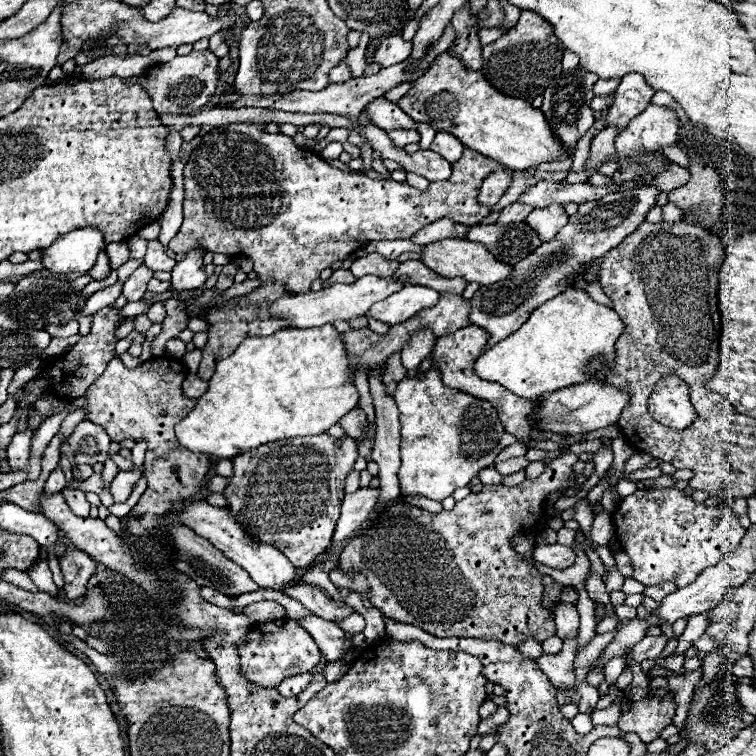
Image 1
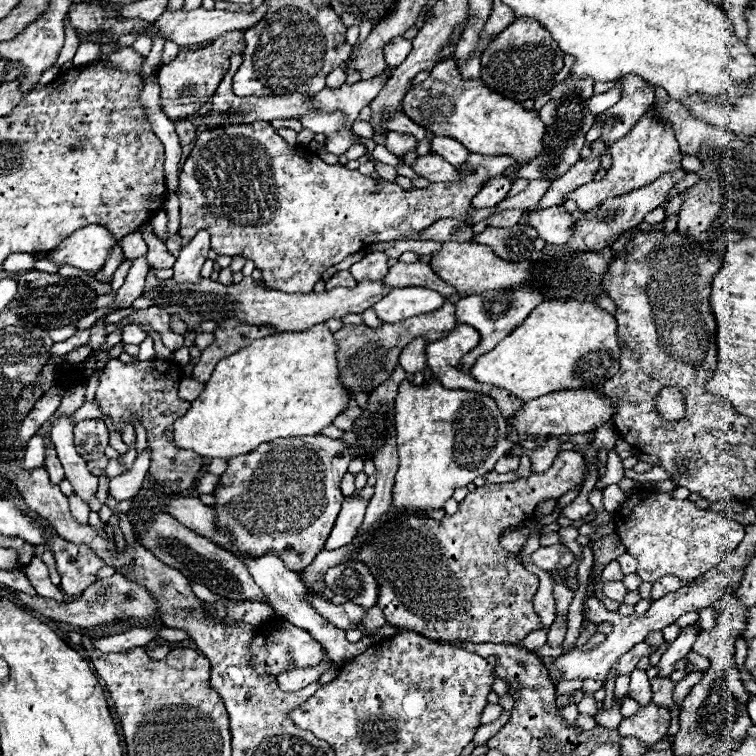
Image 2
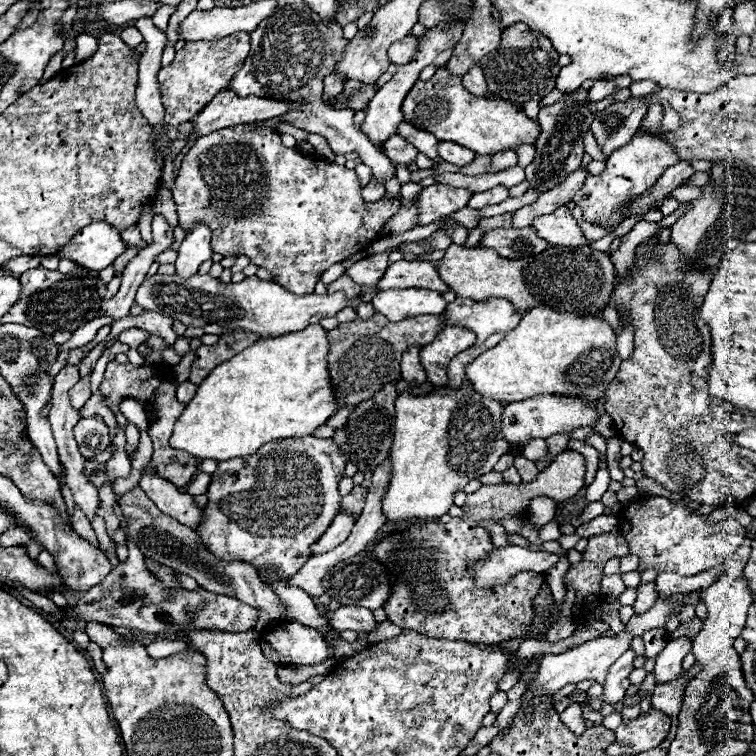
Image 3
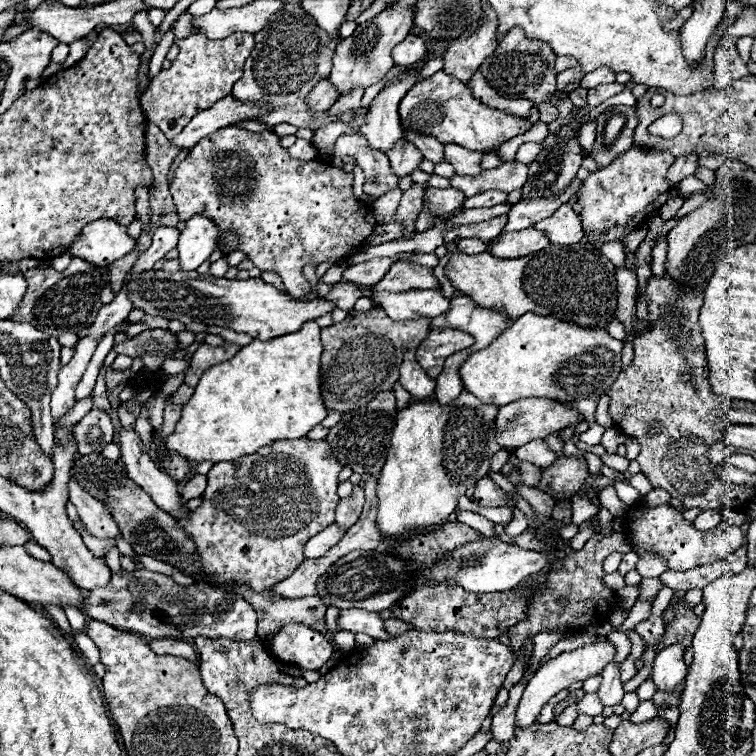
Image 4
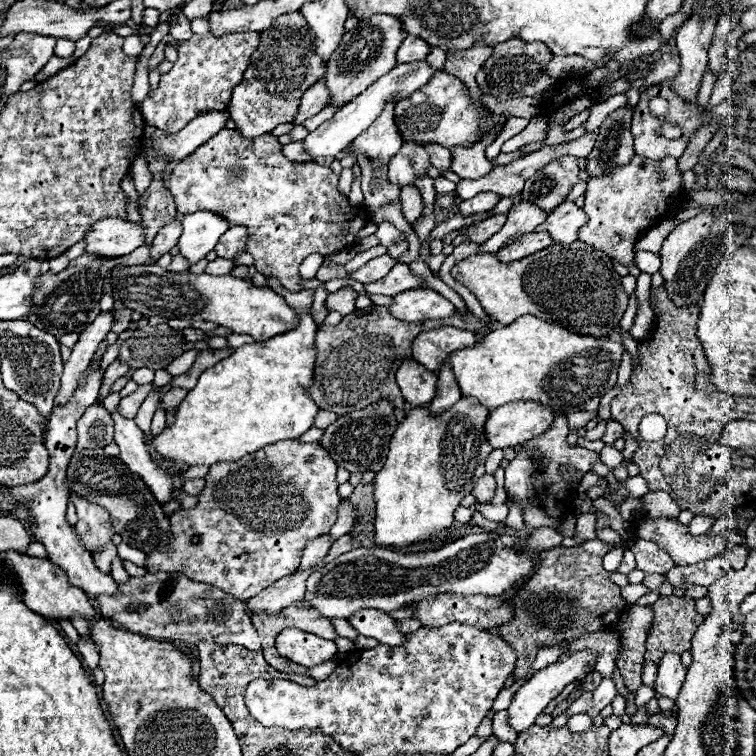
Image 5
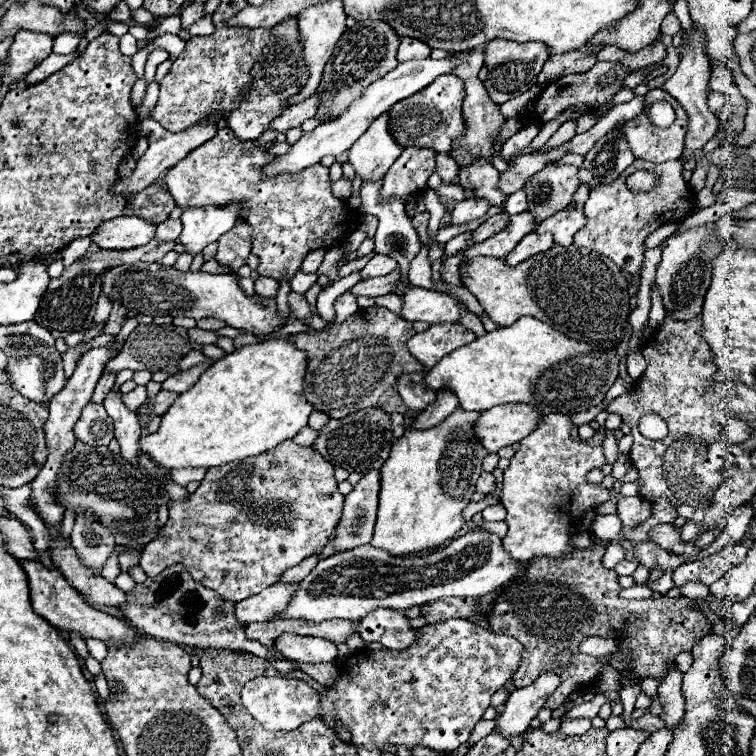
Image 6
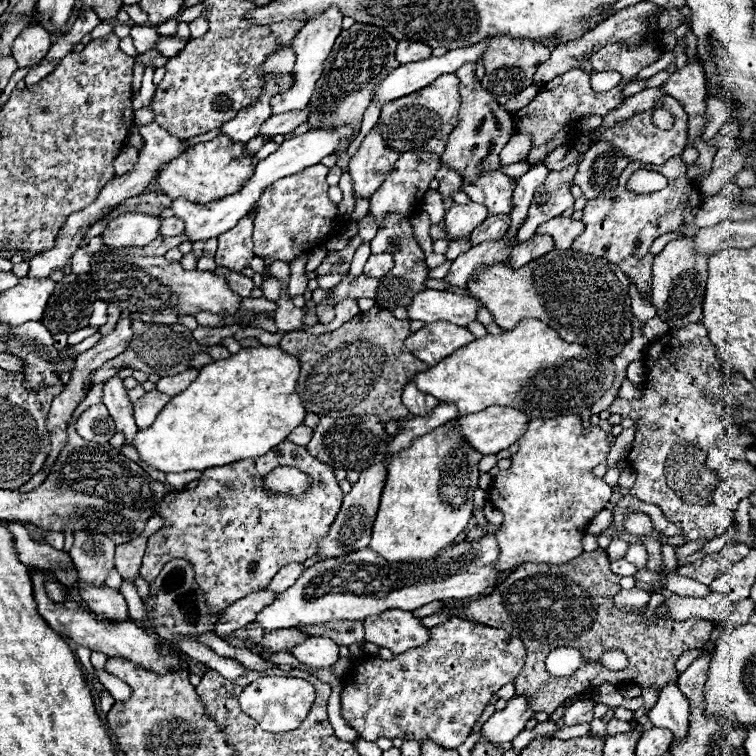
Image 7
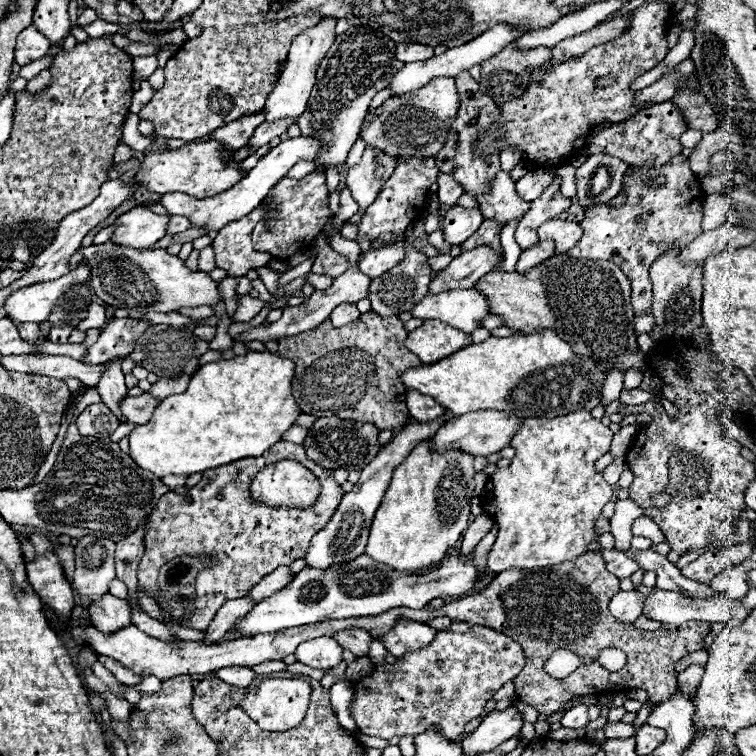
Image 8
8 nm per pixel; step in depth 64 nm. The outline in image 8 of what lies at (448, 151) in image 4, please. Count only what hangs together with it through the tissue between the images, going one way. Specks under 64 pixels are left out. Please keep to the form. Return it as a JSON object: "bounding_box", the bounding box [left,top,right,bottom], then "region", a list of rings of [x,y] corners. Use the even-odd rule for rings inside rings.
{"bounding_box":[478,172,530,226],"region":[[[500,172],[496,176],[496,180],[492,180],[490,188],[492,188],[492,192],[488,196],[478,198],[480,210],[484,210],[486,220],[496,220],[498,224],[506,226],[508,222],[518,220],[528,212],[530,202],[522,200],[516,194],[514,180],[510,178],[510,174]]]}

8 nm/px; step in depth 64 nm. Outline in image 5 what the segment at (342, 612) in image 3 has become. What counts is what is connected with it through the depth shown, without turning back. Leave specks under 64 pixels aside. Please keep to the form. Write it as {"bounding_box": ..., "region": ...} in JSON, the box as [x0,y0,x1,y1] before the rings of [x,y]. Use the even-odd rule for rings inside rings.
{"bounding_box":[348,612,406,646],"region":[[[356,612],[348,622],[358,630],[358,634],[374,638],[380,644],[400,646],[406,640],[406,634],[398,630],[398,620],[386,612]]]}

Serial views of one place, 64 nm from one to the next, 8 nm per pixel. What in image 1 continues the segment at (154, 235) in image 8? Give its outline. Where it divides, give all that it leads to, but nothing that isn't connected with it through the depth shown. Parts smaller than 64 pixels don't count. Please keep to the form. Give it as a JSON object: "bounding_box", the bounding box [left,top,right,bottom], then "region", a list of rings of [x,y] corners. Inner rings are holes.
{"bounding_box":[42,228,106,272],"region":[[[98,228],[72,230],[42,250],[42,262],[50,272],[88,272],[94,268],[98,254],[106,248],[106,240]]]}

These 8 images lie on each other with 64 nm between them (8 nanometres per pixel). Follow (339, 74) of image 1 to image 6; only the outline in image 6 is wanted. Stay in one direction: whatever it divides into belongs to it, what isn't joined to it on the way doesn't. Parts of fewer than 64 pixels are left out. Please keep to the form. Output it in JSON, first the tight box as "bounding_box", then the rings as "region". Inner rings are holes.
{"bounding_box":[270,94,318,134],"region":[[[314,94],[308,100],[304,100],[302,104],[292,106],[292,108],[286,108],[286,112],[282,112],[282,116],[278,116],[276,120],[272,120],[270,130],[276,130],[276,132],[282,132],[284,134],[290,128],[298,128],[304,120],[314,118],[316,106],[318,106],[318,96]]]}

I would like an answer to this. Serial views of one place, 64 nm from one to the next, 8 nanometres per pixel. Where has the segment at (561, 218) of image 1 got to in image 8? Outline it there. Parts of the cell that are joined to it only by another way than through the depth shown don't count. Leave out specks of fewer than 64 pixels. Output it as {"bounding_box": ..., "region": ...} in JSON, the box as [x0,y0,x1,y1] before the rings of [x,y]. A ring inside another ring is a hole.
{"bounding_box":[538,220,582,252],"region":[[[550,220],[538,228],[540,240],[554,240],[558,252],[568,252],[582,237],[582,227],[570,220]]]}

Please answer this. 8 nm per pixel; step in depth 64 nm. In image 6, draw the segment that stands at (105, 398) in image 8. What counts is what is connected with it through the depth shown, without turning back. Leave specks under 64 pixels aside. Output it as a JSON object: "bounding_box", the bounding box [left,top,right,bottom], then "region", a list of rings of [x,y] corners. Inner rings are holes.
{"bounding_box":[104,386,140,466],"region":[[[116,386],[106,394],[104,406],[108,410],[108,416],[114,420],[114,436],[120,442],[122,456],[134,466],[138,466],[136,454],[140,454],[140,446],[138,446],[140,424],[138,424],[136,412],[126,408],[126,404],[122,402],[122,392]]]}

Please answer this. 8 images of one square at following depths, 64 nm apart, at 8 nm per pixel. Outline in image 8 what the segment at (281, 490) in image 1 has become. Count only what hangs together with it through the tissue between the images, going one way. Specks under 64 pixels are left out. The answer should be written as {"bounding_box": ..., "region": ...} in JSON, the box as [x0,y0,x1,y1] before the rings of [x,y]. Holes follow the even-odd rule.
{"bounding_box":[138,440,344,630],"region":[[[284,440],[276,442],[268,452],[264,452],[264,456],[244,458],[228,466],[212,468],[204,472],[200,484],[190,488],[186,496],[180,496],[176,492],[164,494],[156,508],[146,518],[148,524],[148,530],[144,534],[146,552],[138,564],[138,584],[146,590],[146,594],[152,600],[156,600],[160,592],[158,572],[168,560],[184,554],[216,556],[218,564],[214,568],[202,570],[196,578],[196,596],[192,600],[194,608],[180,618],[180,624],[194,630],[204,630],[208,628],[220,604],[224,604],[226,600],[244,598],[248,590],[254,584],[258,584],[266,574],[270,574],[278,566],[288,566],[290,562],[302,558],[308,550],[308,540],[312,540],[312,536],[320,528],[324,528],[328,518],[338,508],[342,496],[344,492],[340,484],[334,480],[330,470],[314,464],[306,456],[302,446]],[[284,458],[304,464],[320,480],[322,492],[318,496],[318,502],[310,510],[274,510],[248,500],[250,498],[248,486],[256,472],[262,470],[266,464]]]}

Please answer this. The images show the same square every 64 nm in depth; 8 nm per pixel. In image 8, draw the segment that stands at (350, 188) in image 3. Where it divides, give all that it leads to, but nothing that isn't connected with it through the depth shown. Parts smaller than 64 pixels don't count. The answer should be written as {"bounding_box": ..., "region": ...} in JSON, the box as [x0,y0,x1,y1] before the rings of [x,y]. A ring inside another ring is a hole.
{"bounding_box":[134,140,332,258],"region":[[[216,140],[188,142],[180,148],[168,148],[162,152],[146,152],[140,158],[140,166],[138,166],[134,178],[136,178],[136,182],[140,182],[140,186],[144,186],[152,194],[184,192],[194,198],[212,198],[212,196],[232,188],[242,178],[238,164],[226,166],[226,160],[230,160],[230,158],[232,158],[232,152],[224,150],[224,144],[220,144]],[[310,172],[306,178],[282,178],[272,190],[270,196],[278,200],[278,220],[274,228],[268,232],[264,228],[264,220],[258,224],[258,232],[254,232],[258,238],[252,238],[254,250],[258,252],[270,252],[274,258],[290,258],[298,250],[306,248],[312,238],[322,232],[328,218],[332,216],[328,210],[328,190],[324,182],[322,172]]]}

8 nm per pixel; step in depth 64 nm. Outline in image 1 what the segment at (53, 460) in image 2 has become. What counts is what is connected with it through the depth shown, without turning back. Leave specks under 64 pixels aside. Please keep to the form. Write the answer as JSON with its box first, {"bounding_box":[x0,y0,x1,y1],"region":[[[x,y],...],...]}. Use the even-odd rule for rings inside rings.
{"bounding_box":[44,466,64,494],"region":[[[56,466],[52,472],[50,472],[50,476],[48,476],[48,480],[46,480],[46,486],[44,486],[44,490],[48,492],[48,494],[54,494],[54,492],[60,492],[62,488],[64,488],[64,472],[62,472],[62,468],[60,466]]]}

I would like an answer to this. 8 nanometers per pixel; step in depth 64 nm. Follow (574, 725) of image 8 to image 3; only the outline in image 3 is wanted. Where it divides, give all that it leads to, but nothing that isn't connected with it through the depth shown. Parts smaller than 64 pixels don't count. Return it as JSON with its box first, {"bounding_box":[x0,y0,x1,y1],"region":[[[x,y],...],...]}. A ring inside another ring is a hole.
{"bounding_box":[602,650,634,704],"region":[[[628,650],[624,652],[624,656],[620,656],[610,668],[608,668],[608,674],[606,674],[606,682],[604,682],[604,692],[602,692],[602,700],[606,704],[616,704],[620,702],[624,696],[618,696],[618,688],[620,688],[620,682],[630,674],[630,670],[634,668],[632,666],[634,662],[634,652]]]}

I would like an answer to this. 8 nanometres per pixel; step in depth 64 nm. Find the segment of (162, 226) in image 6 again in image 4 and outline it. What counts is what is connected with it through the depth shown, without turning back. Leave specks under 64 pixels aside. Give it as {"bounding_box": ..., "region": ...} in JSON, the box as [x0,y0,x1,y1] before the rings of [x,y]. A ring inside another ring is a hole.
{"bounding_box":[132,226,180,272],"region":[[[164,226],[164,228],[158,228],[158,230],[154,232],[154,236],[152,236],[152,246],[140,256],[140,260],[134,264],[132,270],[134,270],[134,272],[150,270],[156,260],[164,258],[172,248],[176,248],[178,236],[180,236],[178,226]]]}

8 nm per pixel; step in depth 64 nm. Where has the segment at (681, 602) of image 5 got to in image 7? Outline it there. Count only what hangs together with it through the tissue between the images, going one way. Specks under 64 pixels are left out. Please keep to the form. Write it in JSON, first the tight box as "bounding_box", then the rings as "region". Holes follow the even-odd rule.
{"bounding_box":[456,550,714,714],"region":[[[598,550],[582,552],[578,558],[566,562],[566,564],[560,564],[560,566],[552,566],[552,564],[522,564],[522,566],[516,566],[512,572],[508,572],[502,578],[502,584],[498,584],[488,596],[482,596],[482,598],[476,598],[476,600],[468,600],[462,606],[458,606],[456,616],[472,620],[472,622],[478,622],[478,624],[488,624],[490,628],[508,630],[512,636],[516,636],[516,638],[520,638],[524,642],[524,646],[526,646],[526,666],[520,672],[520,676],[514,680],[514,684],[516,684],[516,694],[522,694],[528,700],[530,708],[534,708],[534,712],[552,714],[570,696],[594,690],[594,688],[598,688],[598,686],[602,686],[606,682],[610,682],[610,684],[614,684],[618,688],[624,688],[624,686],[628,686],[632,682],[634,686],[640,686],[640,688],[654,686],[658,692],[662,692],[662,688],[666,688],[668,684],[676,682],[676,678],[678,678],[674,662],[688,650],[704,648],[704,644],[709,641],[714,624],[708,622],[708,620],[698,620],[698,618],[684,620],[684,622],[674,622],[674,620],[664,618],[664,610],[662,608],[658,608],[656,626],[642,624],[644,610],[626,614],[626,612],[620,612],[620,610],[614,608],[614,596],[620,592],[620,584],[618,582],[620,582],[620,578],[610,572],[606,552],[598,552]],[[562,646],[576,648],[576,650],[582,652],[584,658],[590,658],[590,660],[598,660],[604,650],[618,648],[618,650],[624,650],[624,654],[628,656],[628,668],[624,668],[620,672],[612,672],[612,670],[608,670],[608,668],[604,668],[600,664],[590,664],[590,666],[580,666],[568,678],[552,678],[546,672],[546,668],[544,668],[544,660],[546,660],[546,656],[552,650],[562,648]]]}

